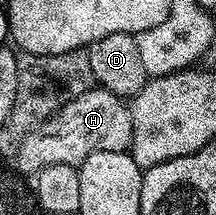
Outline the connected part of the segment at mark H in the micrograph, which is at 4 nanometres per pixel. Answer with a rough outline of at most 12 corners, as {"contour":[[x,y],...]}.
{"contour":[[87,90],[23,147],[20,172],[126,152],[126,98]]}

